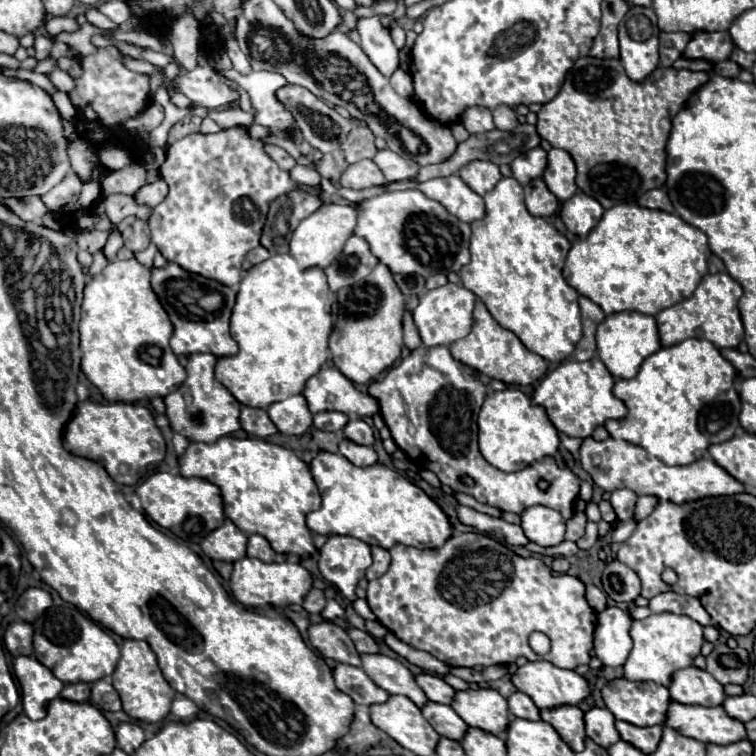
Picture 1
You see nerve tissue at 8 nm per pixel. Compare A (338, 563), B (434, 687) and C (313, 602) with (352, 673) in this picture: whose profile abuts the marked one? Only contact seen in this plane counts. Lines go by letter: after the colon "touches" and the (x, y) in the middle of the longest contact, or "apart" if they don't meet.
A: apart
B: apart
C: apart

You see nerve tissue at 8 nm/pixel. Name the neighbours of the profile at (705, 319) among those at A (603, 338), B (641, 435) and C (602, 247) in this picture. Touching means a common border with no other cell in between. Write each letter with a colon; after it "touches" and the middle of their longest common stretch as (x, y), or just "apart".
A: touches (657, 331)
B: touches (694, 337)
C: touches (685, 298)

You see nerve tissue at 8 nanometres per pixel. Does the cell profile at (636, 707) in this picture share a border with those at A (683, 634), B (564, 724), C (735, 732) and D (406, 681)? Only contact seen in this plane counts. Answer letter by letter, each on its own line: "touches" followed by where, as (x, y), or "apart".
A: touches (645, 680)
B: apart
C: touches (667, 712)
D: apart

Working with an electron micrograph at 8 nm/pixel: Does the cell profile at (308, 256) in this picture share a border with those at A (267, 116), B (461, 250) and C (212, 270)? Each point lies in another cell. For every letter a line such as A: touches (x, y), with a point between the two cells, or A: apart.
A: apart
B: touches (357, 220)
C: apart

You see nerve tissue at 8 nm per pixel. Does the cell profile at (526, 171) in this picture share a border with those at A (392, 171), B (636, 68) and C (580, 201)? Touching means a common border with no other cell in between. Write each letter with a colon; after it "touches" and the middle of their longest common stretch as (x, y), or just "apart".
A: apart
B: apart
C: apart

